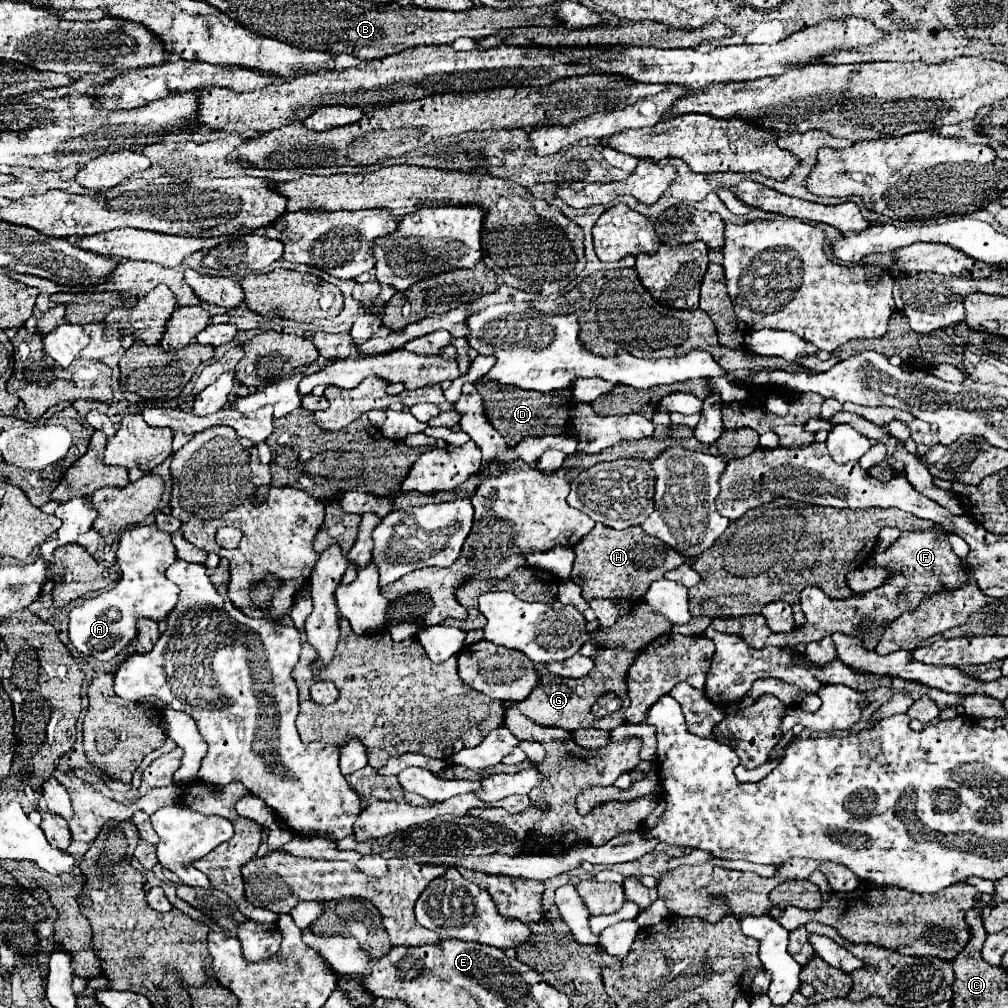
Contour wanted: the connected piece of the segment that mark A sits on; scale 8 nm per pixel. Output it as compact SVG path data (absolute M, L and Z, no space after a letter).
M154 524L126 528L120 536L116 558L120 566L116 588L94 598L86 598L82 606L76 606L70 612L68 624L72 646L82 656L92 656L102 662L116 658L138 636L140 618L154 622L166 620L170 610L178 604L180 594L180 588L164 576L164 572L176 562L176 548L170 540L170 534L158 530Z

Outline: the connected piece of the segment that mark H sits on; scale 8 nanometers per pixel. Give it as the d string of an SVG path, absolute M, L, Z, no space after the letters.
M596 524L588 536L584 536L576 546L576 562L572 568L572 582L582 588L586 600L606 598L606 596L626 596L630 602L642 602L646 590L654 580L660 580L666 570L678 568L686 562L686 556L670 548L658 538L646 536L640 526L626 530L612 530L604 524Z

